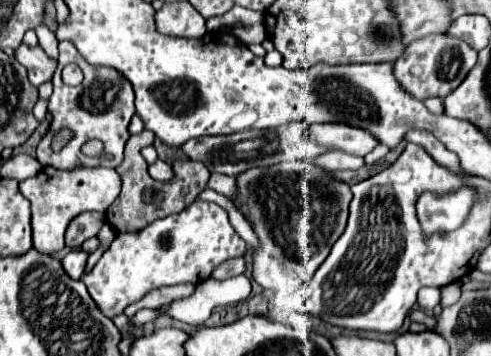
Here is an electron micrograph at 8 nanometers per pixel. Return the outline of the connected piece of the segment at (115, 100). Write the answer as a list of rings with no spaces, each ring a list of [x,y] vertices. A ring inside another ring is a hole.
[[[59,42],[59,66],[57,66],[55,76],[53,76],[53,94],[49,98],[51,124],[49,124],[47,134],[41,138],[41,142],[37,146],[37,160],[43,166],[53,166],[53,168],[61,168],[61,170],[79,168],[79,166],[111,166],[111,168],[115,168],[115,166],[119,166],[123,162],[125,144],[127,144],[127,140],[131,136],[129,134],[129,122],[131,122],[131,116],[135,114],[135,104],[133,104],[131,88],[129,88],[131,82],[115,68],[109,68],[109,66],[85,68],[83,66],[85,82],[89,82],[89,84],[81,84],[81,86],[75,86],[75,88],[69,86],[67,88],[61,82],[61,70],[69,62],[75,62],[75,64],[81,64],[81,66],[85,64],[85,60],[81,58],[81,54],[77,52],[77,48],[71,42]],[[89,70],[93,70],[93,74]],[[61,128],[69,128],[75,136],[59,152],[53,152],[51,140],[53,140],[55,132],[59,132]],[[91,138],[99,138],[103,142],[103,152],[109,158],[85,156],[81,152],[81,146]]]

